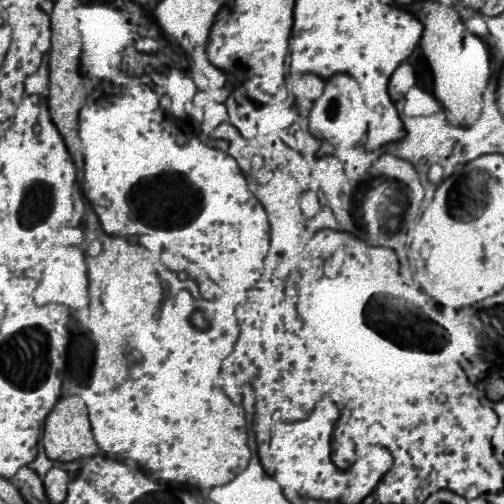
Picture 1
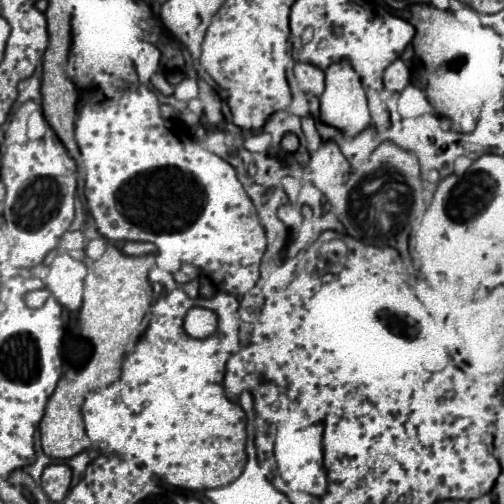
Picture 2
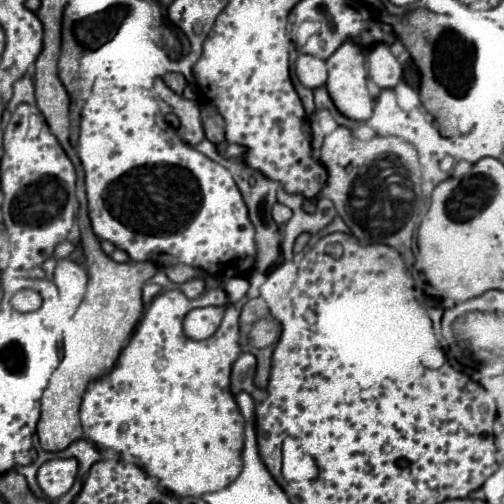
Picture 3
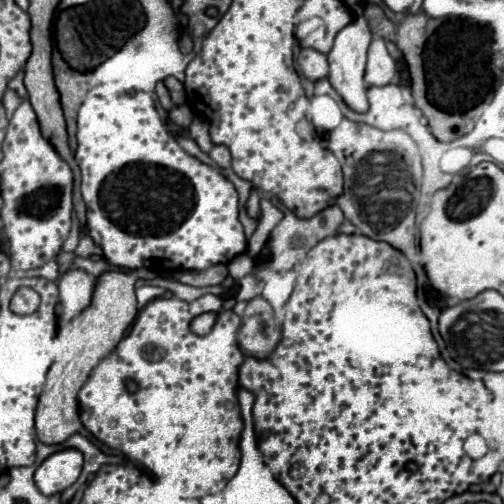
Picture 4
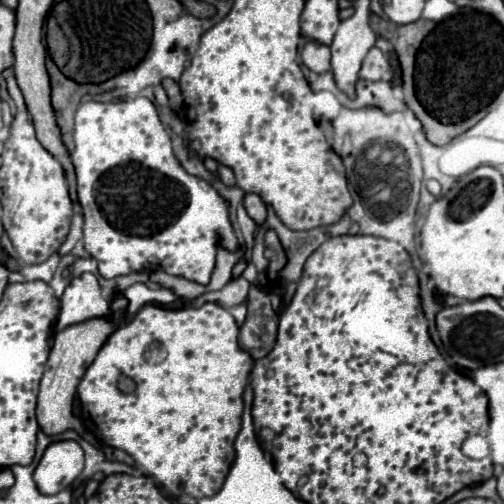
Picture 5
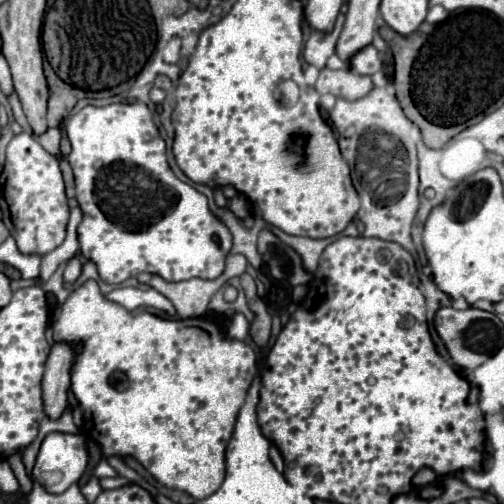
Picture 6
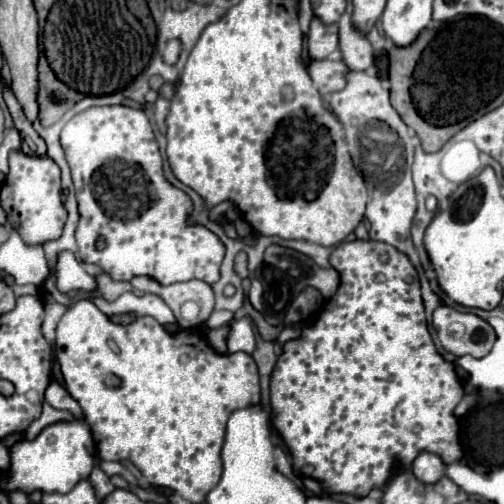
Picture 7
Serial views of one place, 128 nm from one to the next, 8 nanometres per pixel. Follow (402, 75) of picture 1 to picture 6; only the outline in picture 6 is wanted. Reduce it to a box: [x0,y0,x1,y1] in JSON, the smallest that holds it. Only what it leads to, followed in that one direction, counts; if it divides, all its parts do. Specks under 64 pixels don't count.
[350,46,382,76]

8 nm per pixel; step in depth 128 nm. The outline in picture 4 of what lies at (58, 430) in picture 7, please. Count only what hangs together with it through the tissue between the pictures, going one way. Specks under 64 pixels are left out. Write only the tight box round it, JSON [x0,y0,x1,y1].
[34,450,84,496]

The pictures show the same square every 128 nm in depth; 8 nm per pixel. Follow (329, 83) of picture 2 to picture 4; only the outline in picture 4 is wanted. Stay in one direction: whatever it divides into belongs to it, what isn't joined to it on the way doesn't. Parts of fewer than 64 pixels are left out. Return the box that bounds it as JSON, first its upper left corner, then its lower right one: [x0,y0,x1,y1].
[328,16,372,112]

